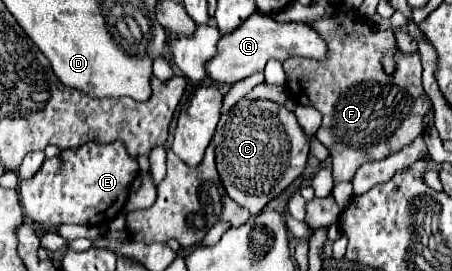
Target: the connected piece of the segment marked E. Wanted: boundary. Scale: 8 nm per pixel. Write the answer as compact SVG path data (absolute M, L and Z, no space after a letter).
M121 140L111 144L87 142L75 150L61 152L61 158L47 158L35 178L21 180L21 206L27 218L55 230L59 224L107 226L123 210L137 172L137 160L127 154Z

